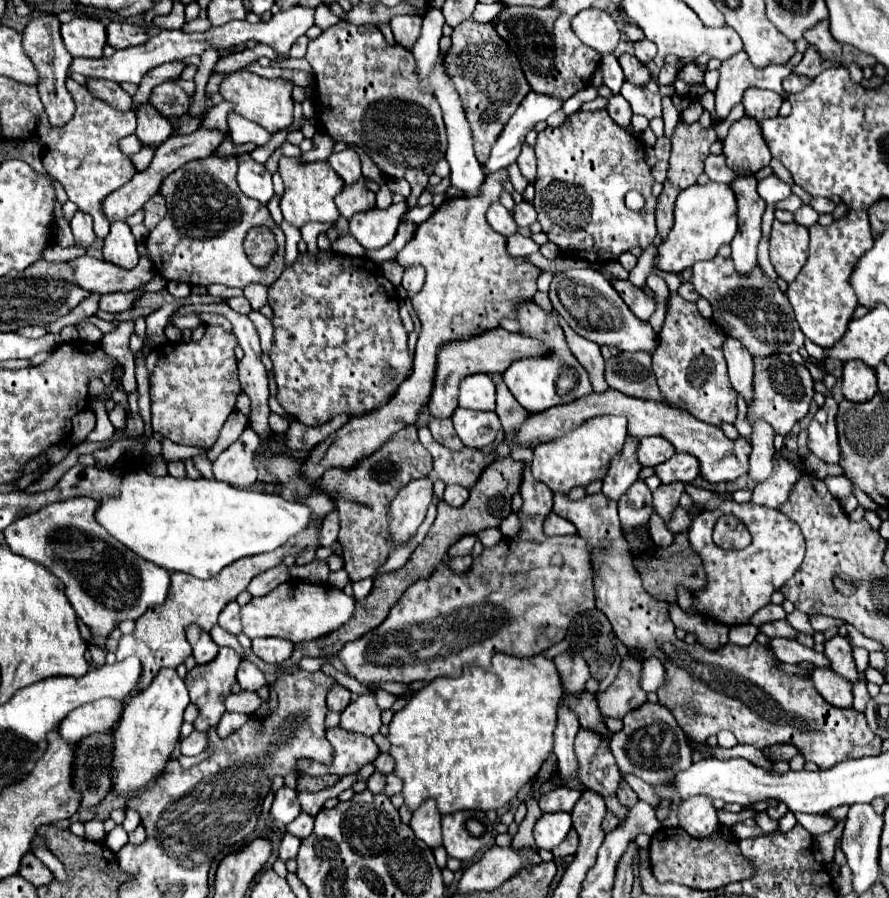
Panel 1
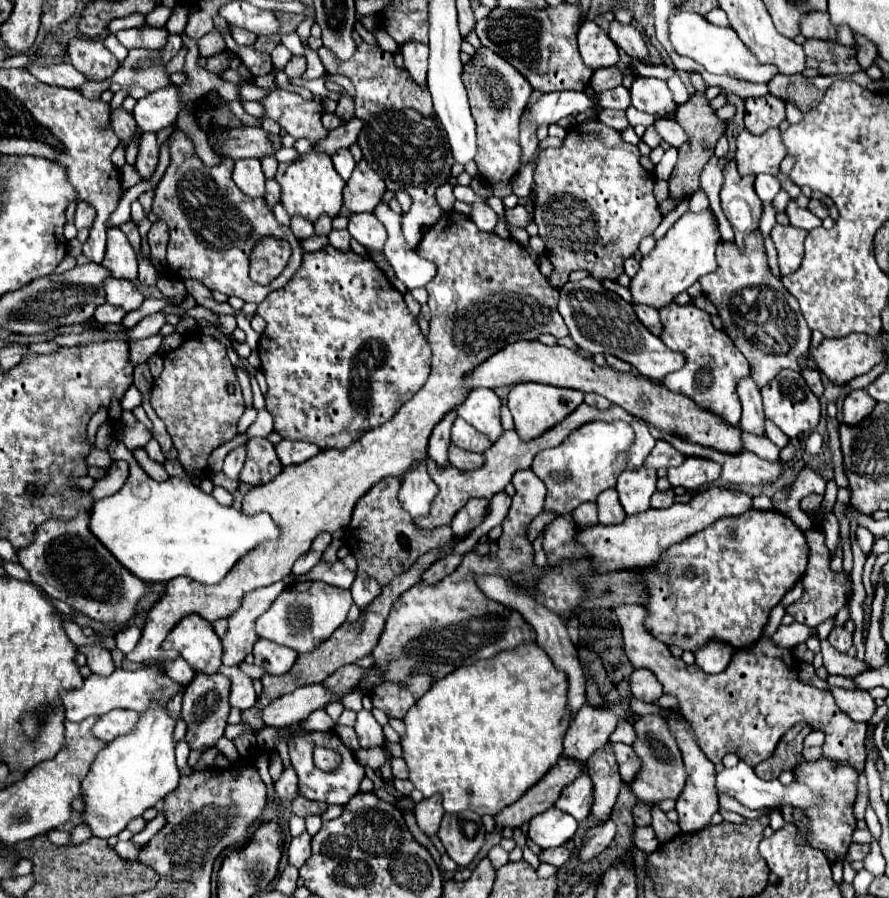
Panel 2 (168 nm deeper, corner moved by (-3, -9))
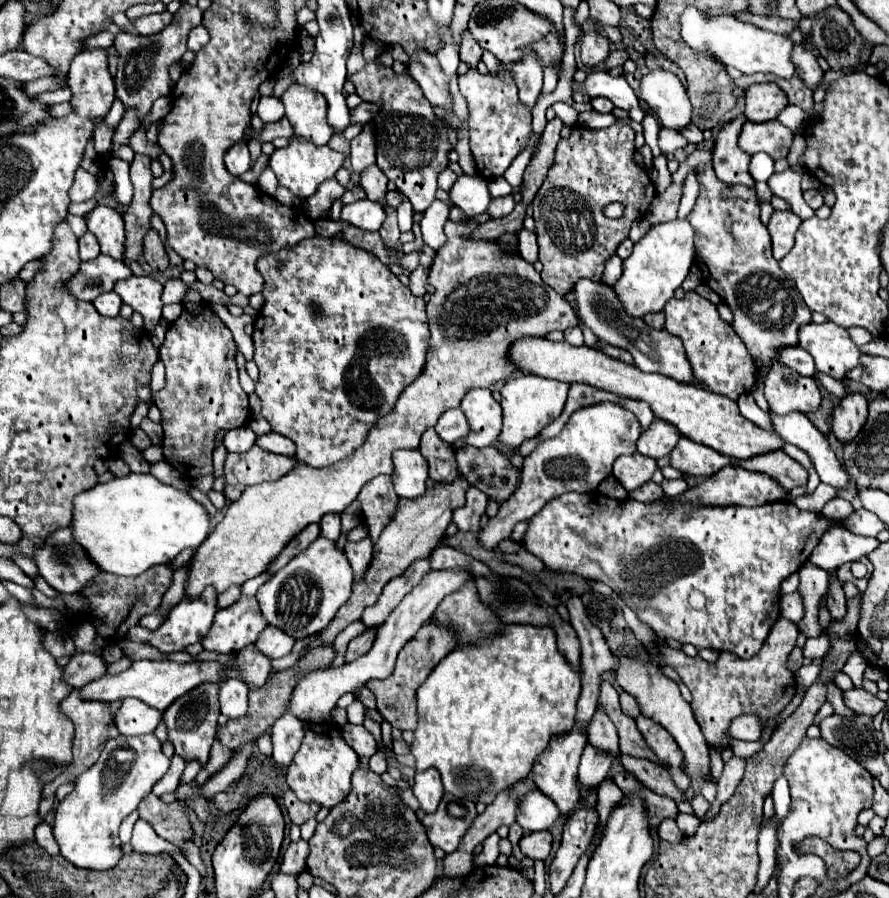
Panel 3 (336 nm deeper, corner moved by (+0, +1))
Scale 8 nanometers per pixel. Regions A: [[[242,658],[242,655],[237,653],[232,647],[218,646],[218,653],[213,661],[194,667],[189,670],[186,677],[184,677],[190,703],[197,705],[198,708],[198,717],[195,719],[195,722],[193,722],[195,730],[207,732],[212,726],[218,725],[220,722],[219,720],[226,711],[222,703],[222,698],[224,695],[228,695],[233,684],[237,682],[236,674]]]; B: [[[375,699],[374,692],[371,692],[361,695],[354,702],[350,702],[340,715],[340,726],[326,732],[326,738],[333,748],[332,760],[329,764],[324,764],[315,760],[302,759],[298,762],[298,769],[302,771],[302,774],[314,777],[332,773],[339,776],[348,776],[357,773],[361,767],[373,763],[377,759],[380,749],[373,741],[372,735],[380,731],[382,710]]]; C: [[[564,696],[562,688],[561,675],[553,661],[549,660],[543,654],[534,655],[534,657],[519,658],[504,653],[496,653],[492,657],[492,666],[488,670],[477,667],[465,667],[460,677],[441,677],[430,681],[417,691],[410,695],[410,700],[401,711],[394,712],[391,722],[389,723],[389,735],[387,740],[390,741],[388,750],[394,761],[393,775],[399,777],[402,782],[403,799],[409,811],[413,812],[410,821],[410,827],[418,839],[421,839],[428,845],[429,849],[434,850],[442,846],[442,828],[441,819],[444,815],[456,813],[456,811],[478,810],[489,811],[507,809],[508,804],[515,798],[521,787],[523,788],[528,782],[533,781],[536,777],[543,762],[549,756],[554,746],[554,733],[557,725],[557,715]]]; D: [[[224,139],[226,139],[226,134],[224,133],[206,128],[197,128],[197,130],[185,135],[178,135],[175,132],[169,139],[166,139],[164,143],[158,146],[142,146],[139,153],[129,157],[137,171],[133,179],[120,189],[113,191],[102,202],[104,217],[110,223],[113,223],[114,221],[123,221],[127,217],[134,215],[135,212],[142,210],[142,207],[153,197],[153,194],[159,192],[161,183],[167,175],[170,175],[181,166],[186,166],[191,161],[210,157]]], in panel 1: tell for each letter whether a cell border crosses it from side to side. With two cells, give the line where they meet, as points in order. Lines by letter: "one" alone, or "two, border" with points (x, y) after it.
A: one
B: two, border (340, 726), (356, 731), (371, 736)
C: two, border (413, 812), (427, 798), (431, 798), (442, 815)
D: two, border (157, 146), (150, 163), (143, 170), (137, 172)

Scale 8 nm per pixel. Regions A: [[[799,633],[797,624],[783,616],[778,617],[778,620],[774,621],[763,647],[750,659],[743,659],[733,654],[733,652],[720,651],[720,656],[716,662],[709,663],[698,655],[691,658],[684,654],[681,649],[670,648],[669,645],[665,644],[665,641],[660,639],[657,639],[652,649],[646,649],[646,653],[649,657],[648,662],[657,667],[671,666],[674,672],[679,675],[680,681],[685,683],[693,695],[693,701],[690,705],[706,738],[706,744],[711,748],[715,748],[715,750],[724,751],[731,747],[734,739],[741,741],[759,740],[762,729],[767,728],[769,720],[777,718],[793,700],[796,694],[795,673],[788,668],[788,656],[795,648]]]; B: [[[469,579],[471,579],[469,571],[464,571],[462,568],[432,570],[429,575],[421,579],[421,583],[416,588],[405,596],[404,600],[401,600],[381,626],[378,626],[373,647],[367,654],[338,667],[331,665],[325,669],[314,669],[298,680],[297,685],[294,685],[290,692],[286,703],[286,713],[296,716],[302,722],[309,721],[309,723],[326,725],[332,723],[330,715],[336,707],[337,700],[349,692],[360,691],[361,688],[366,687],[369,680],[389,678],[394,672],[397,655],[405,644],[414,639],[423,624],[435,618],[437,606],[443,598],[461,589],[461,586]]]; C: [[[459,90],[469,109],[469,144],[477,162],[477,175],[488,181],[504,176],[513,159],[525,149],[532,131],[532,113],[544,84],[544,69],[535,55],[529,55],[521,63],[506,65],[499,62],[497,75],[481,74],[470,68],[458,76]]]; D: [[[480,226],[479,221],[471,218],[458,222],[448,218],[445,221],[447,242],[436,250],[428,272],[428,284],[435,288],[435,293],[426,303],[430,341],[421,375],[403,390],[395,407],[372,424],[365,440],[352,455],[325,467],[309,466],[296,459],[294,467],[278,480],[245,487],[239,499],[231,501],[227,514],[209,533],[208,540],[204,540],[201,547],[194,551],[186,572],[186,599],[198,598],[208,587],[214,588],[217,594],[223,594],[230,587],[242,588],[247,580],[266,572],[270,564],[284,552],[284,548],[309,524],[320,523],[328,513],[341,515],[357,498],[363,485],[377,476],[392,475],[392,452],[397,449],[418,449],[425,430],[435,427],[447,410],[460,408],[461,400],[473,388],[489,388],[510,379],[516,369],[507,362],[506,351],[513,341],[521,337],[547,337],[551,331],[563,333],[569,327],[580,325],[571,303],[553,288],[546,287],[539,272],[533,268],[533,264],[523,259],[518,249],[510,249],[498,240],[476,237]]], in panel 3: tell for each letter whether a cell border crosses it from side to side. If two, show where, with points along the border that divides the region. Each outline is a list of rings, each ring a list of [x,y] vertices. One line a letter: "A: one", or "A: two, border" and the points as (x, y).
A: two, border (762, 728), (757, 719), (751, 714), (739, 715), (728, 727), (727, 733), (733, 739)
B: one
C: two, border (508, 65), (507, 68), (511, 72), (517, 88), (518, 99), (531, 109)
D: one

